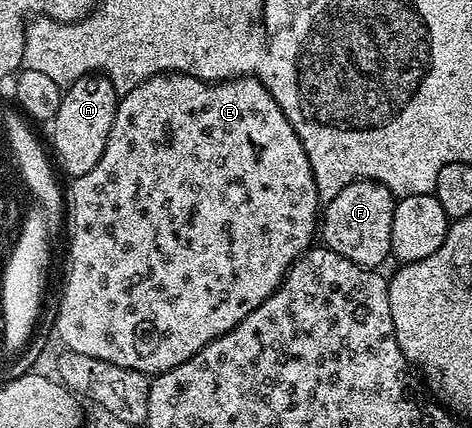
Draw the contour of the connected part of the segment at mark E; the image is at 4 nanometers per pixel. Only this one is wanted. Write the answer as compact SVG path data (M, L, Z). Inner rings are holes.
M159 73L155 77L145 79L145 83L133 87L133 91L120 96L117 115L113 119L113 127L109 131L109 139L105 143L105 155L101 155L101 159L97 159L93 171L85 171L85 175L74 178L70 184L71 186L66 186L65 189L67 237L71 240L67 245L67 282L63 285L63 298L59 301L59 314L55 317L55 333L59 336L64 350L72 349L77 351L77 355L93 355L93 359L105 359L105 363L117 363L117 367L129 367L133 371L141 371L148 375L158 375L185 363L190 357L197 355L197 351L201 351L201 347L205 347L213 339L233 331L233 327L237 327L237 323L241 323L241 319L245 319L245 315L249 315L249 311L257 311L257 307L261 307L261 303L265 303L265 299L269 299L269 295L273 295L273 291L279 289L280 283L283 282L284 277L291 269L291 264L312 248L314 241L311 240L314 237L316 240L317 220L321 213L319 192L315 176L309 167L309 157L305 155L305 147L301 147L301 141L297 139L297 133L293 131L289 119L285 119L281 107L277 107L277 99L273 99L273 95L269 95L269 91L256 77L232 77L230 81L202 81L193 75L184 73Z

